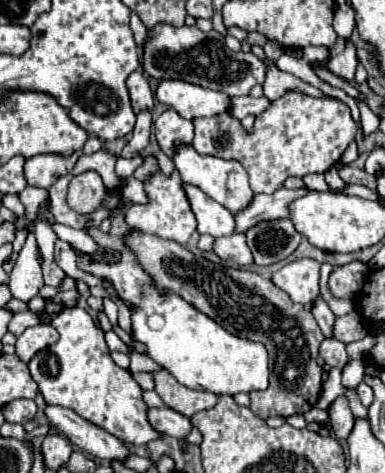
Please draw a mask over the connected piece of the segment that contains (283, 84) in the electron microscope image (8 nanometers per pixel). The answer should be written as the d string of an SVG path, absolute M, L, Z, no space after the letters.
M252 44L252 52L254 52L258 58L262 58L262 60L266 60L266 62L270 64L270 66L268 66L268 78L266 78L266 82L264 82L264 96L266 96L268 100L276 100L276 98L284 96L286 92L302 92L302 94L306 94L306 96L326 98L326 94L324 94L320 88L314 88L314 86L310 86L310 84L298 80L296 76L278 70L278 68L274 66L274 62L270 62L270 60L264 56L264 50L262 50L260 46L254 46L254 44Z

